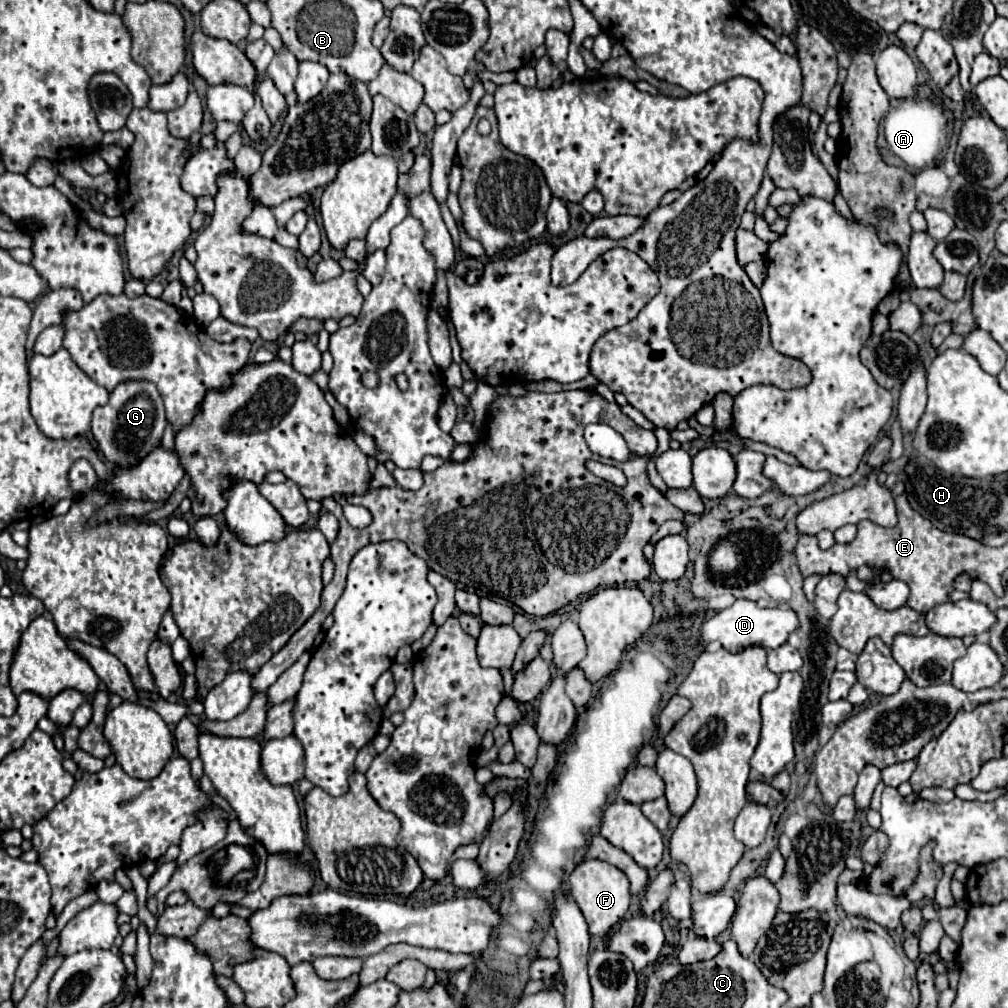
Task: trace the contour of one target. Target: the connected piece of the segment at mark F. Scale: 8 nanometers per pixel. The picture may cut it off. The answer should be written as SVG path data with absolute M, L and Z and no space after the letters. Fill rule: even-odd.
M586 858L582 864L576 866L568 882L570 882L570 894L576 900L578 908L582 910L592 936L606 938L608 932L628 914L628 908L630 908L628 878L624 878L624 874L616 870L616 866L602 860Z

